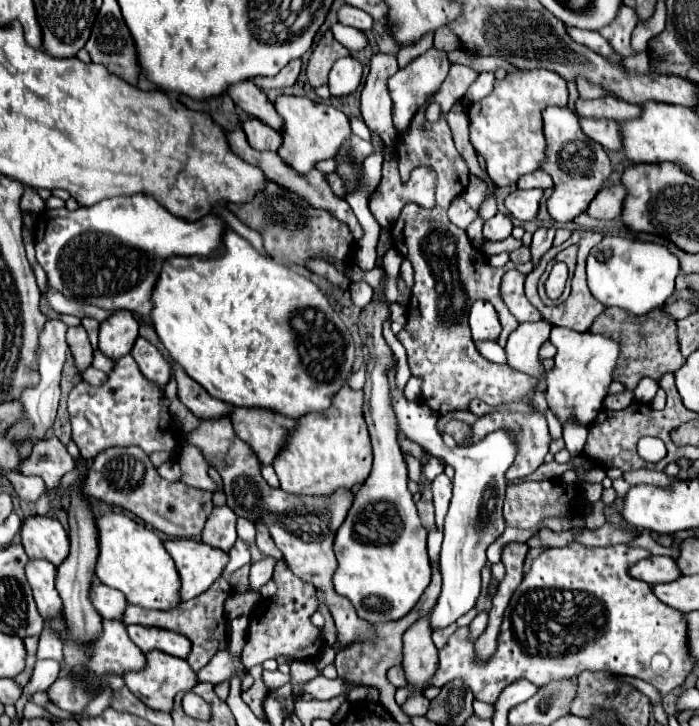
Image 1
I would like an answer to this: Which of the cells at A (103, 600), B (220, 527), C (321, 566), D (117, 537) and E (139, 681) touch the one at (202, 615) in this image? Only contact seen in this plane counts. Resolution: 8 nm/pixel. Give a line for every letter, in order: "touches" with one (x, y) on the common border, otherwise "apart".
A: touches (123, 612)
B: apart
C: apart
D: touches (153, 609)
E: touches (189, 666)

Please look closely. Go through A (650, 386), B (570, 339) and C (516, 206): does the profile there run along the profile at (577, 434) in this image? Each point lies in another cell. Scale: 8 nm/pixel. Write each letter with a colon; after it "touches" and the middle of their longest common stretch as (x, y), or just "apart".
A: apart
B: touches (576, 419)
C: apart

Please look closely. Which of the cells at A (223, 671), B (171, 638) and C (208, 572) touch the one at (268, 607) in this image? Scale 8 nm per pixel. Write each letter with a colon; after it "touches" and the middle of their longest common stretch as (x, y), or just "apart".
A: touches (242, 664)
B: apart
C: apart

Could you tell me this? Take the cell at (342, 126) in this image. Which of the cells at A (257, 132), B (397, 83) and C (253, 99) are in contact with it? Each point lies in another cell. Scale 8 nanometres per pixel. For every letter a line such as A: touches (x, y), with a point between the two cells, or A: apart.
A: touches (280, 142)
B: apart
C: touches (279, 116)

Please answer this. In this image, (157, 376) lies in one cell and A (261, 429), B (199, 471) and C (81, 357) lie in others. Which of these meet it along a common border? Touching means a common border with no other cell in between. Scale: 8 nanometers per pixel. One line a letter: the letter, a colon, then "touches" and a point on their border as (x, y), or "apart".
A: apart
B: apart
C: apart

